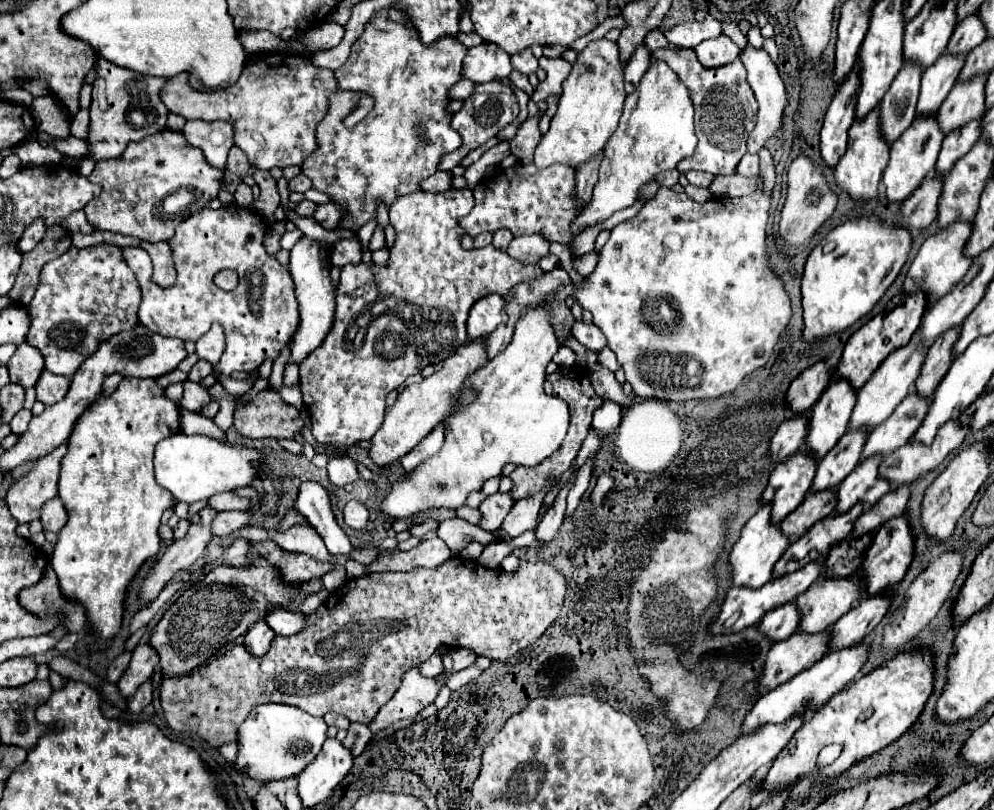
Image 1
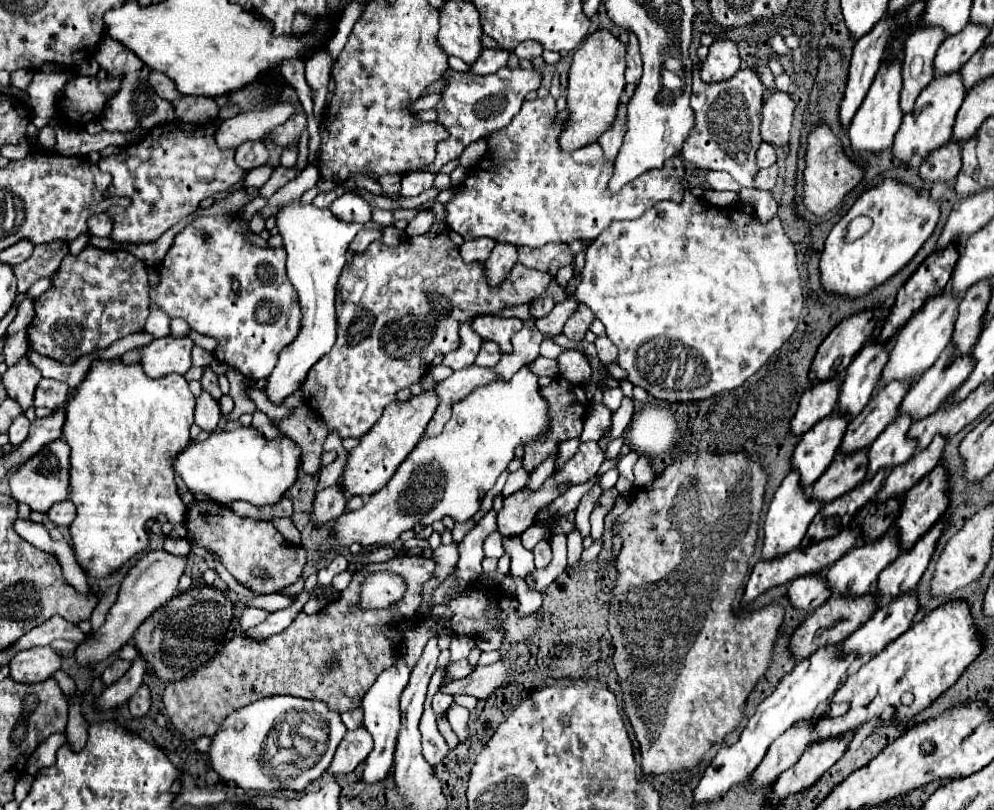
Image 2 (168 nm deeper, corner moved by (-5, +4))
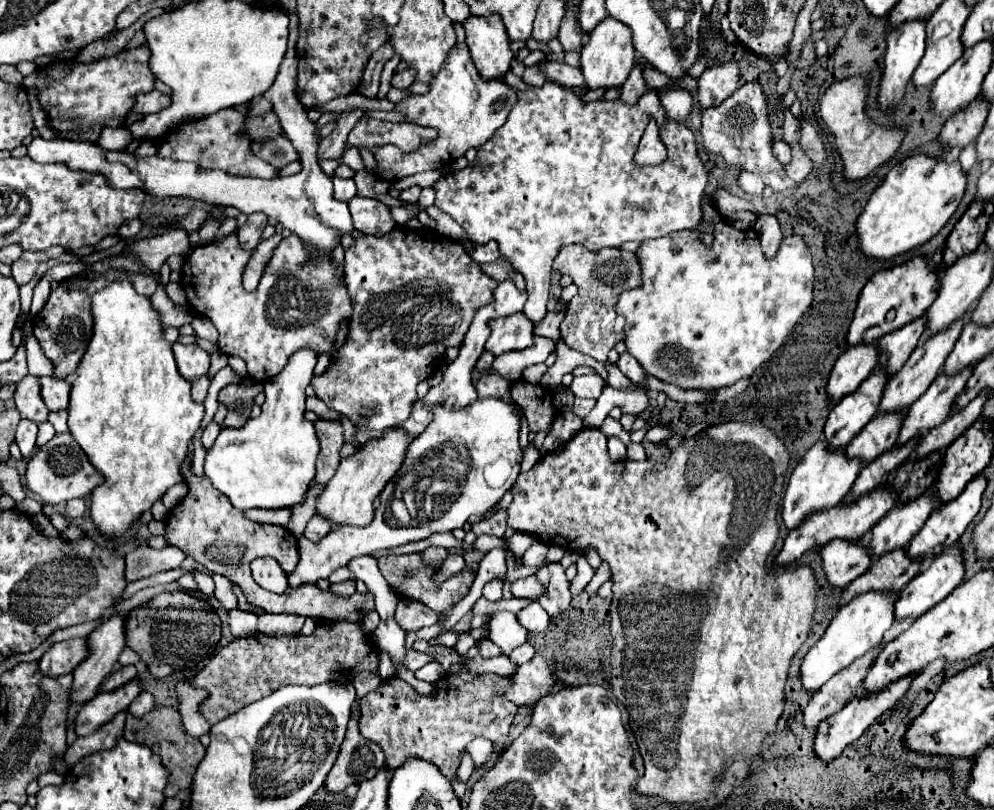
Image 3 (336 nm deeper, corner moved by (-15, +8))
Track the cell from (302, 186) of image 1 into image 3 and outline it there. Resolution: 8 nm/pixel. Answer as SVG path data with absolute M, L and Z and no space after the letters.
M252 213L252 215L248 215L246 225L238 227L240 245L244 245L244 249L256 249L262 229L266 227L266 221L268 221L266 213Z

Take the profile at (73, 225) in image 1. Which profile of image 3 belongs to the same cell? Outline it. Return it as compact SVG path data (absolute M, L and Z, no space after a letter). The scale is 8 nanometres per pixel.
M130 219L130 221L126 221L126 223L122 223L120 227L118 227L118 235L120 237L136 237L138 233L140 233L140 227L142 227L142 221L140 219Z

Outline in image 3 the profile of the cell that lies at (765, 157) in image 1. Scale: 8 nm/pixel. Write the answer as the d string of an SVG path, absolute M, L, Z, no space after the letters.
M760 215L754 229L760 233L764 253L768 253L772 257L772 253L776 253L780 241L782 241L782 231L780 231L778 219L774 215Z

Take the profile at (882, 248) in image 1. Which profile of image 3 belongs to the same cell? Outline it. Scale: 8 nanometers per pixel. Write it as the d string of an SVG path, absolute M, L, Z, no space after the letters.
M914 155L892 167L882 185L870 195L856 219L858 249L868 259L894 259L930 241L954 215L966 187L960 163L946 165L928 155Z

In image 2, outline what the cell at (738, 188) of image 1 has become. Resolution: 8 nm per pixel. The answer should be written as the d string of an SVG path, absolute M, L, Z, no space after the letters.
M772 165L768 169L760 169L754 183L758 189L764 189L764 191L770 191L774 185L776 185L776 179L778 179L778 165Z

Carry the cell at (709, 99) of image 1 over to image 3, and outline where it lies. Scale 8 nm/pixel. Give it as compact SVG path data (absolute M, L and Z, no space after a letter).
M748 81L740 89L736 89L730 97L726 97L720 105L708 107L702 113L700 127L702 147L708 153L720 155L726 165L742 167L746 171L758 173L762 181L774 191L784 191L788 187L796 187L794 181L784 177L784 165L776 161L772 155L772 129L770 129L770 113L768 113L768 97L760 85L760 81Z

